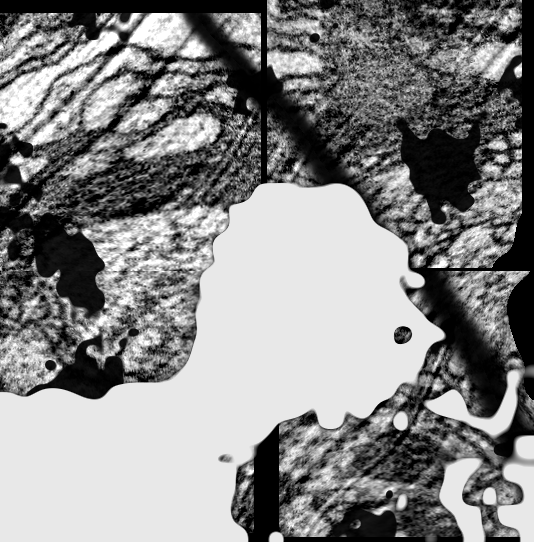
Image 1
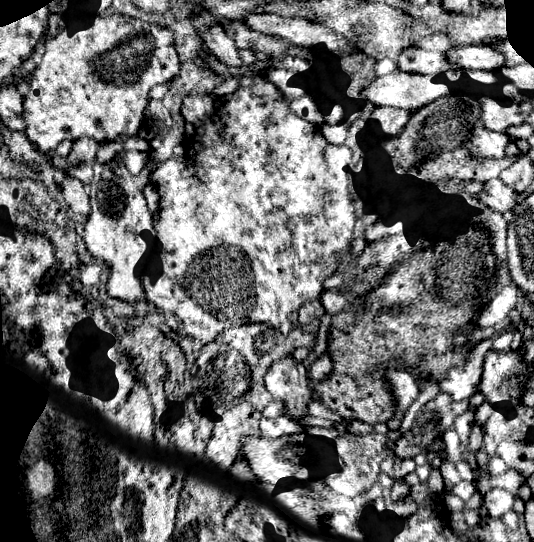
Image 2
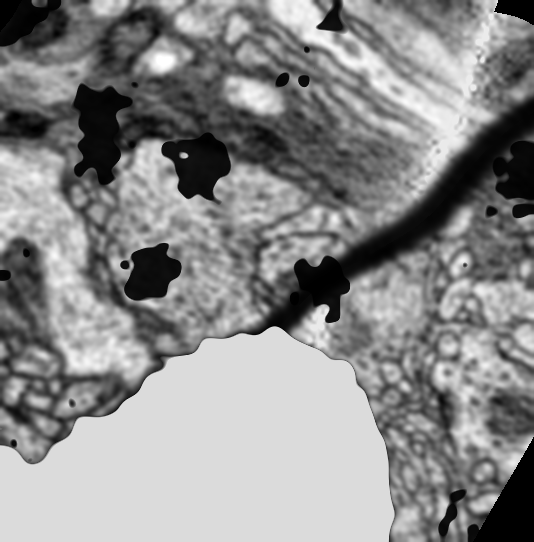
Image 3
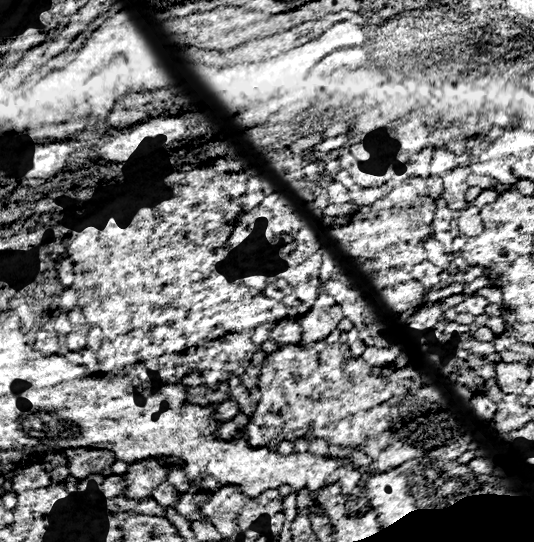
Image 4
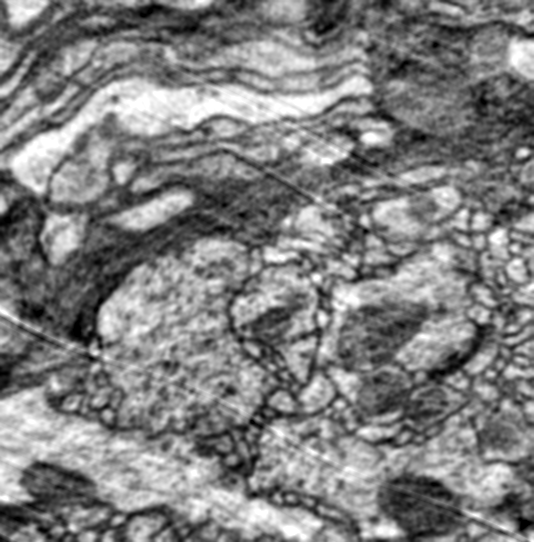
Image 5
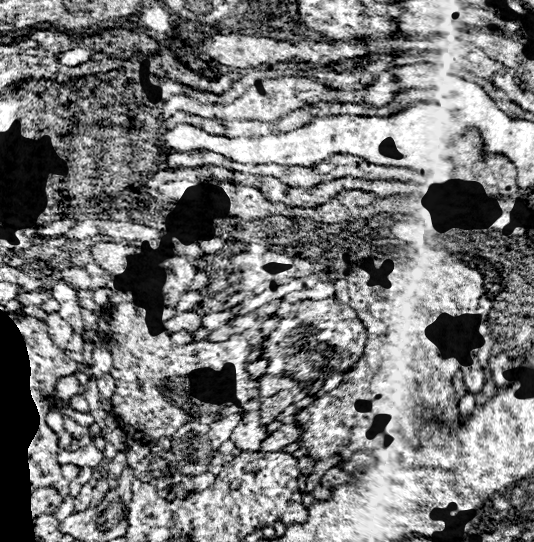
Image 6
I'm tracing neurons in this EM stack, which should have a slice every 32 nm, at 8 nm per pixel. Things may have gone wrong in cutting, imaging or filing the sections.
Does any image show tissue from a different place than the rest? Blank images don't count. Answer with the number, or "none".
2

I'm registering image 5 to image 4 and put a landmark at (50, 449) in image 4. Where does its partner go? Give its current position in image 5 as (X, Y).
(48, 506)

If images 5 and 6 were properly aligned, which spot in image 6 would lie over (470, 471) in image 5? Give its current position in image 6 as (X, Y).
(137, 541)

